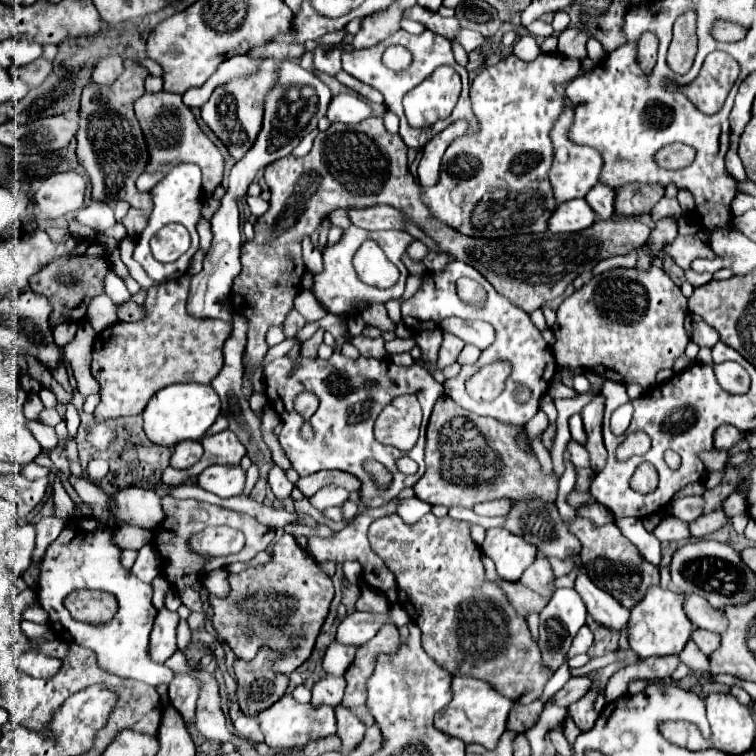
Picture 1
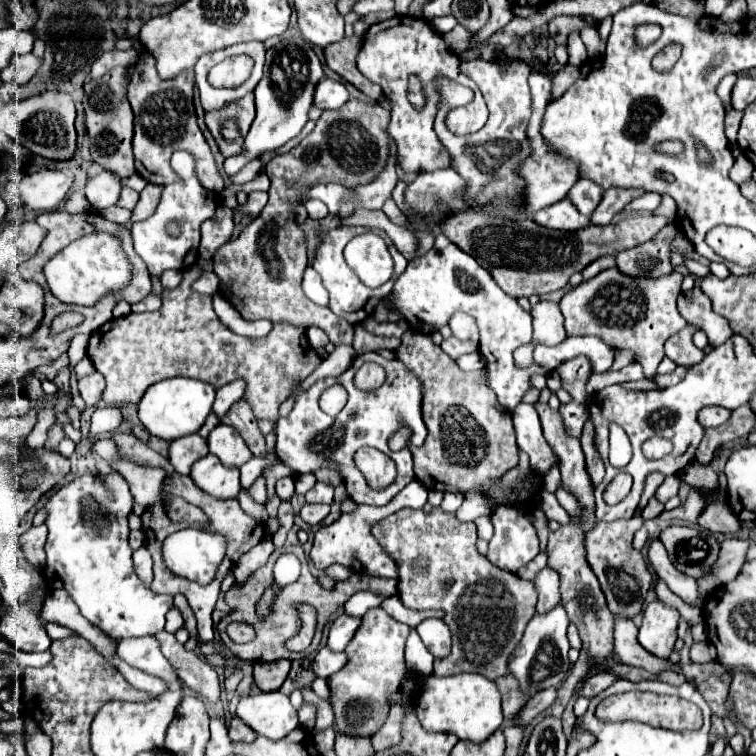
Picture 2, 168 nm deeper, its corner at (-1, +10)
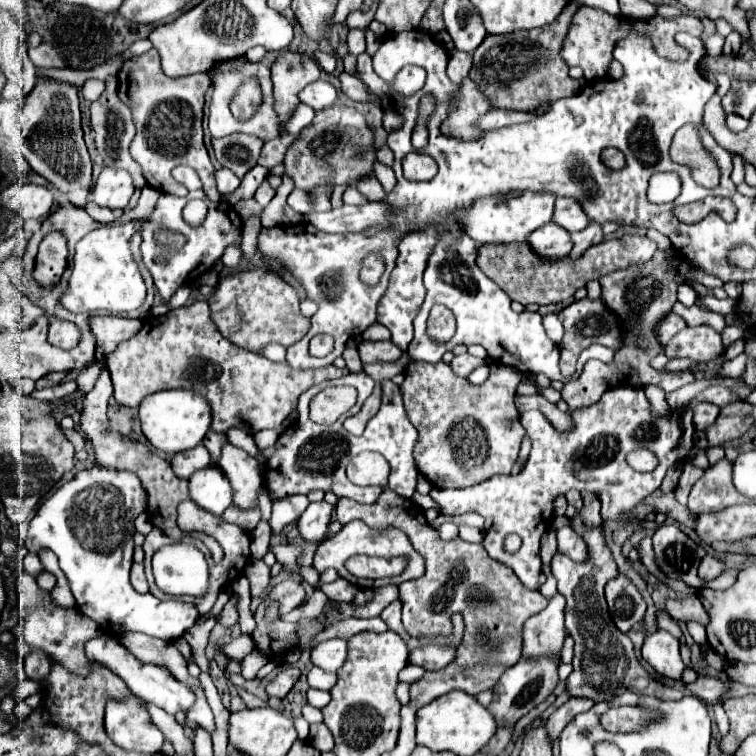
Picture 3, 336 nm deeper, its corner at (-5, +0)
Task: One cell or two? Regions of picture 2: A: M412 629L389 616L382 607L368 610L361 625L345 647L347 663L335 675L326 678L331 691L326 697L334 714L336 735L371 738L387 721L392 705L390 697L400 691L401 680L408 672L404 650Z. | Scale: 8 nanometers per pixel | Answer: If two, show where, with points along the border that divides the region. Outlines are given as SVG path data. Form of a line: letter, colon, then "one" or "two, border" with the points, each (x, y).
A: one

